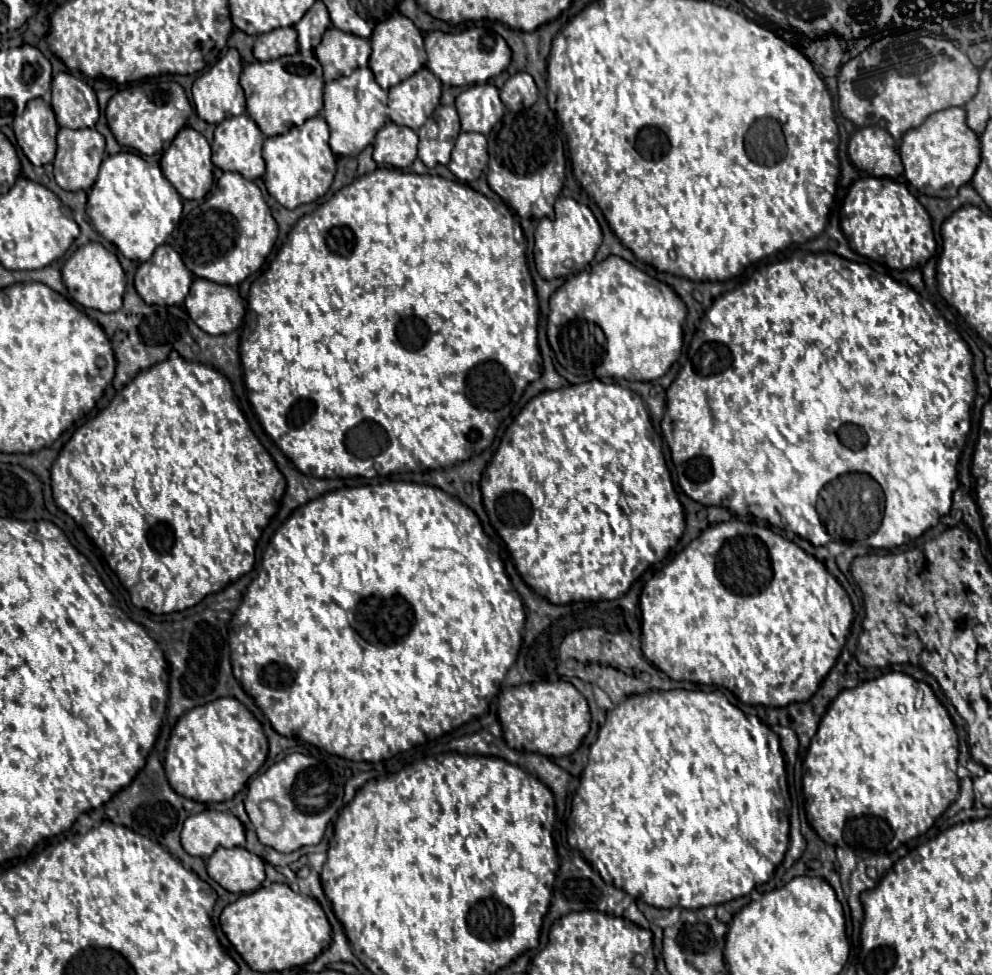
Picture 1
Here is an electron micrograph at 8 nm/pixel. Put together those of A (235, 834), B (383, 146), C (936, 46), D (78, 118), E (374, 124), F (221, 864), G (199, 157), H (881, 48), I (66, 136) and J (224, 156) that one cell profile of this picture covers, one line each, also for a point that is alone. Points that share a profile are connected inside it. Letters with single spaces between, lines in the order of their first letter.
A
B
C H
D
E
F
G
I
J

